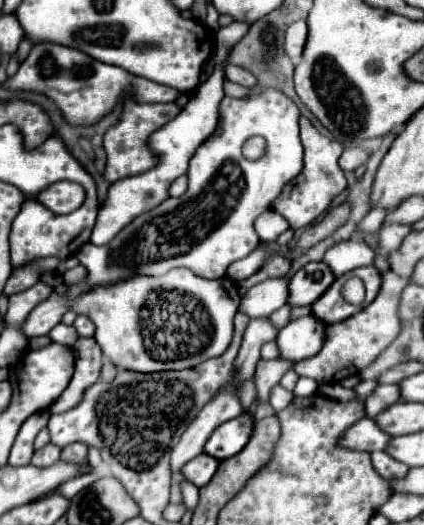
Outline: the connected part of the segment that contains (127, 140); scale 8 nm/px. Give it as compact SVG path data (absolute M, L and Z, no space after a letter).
M126 100L124 102L124 114L122 114L120 122L110 128L104 135L103 146L107 155L104 180L113 183L120 178L136 176L136 174L142 174L142 172L150 170L156 164L156 158L148 150L146 140L154 130L158 130L160 126L170 122L178 112L180 112L180 108L174 102L168 102L168 104L138 104L138 102Z

